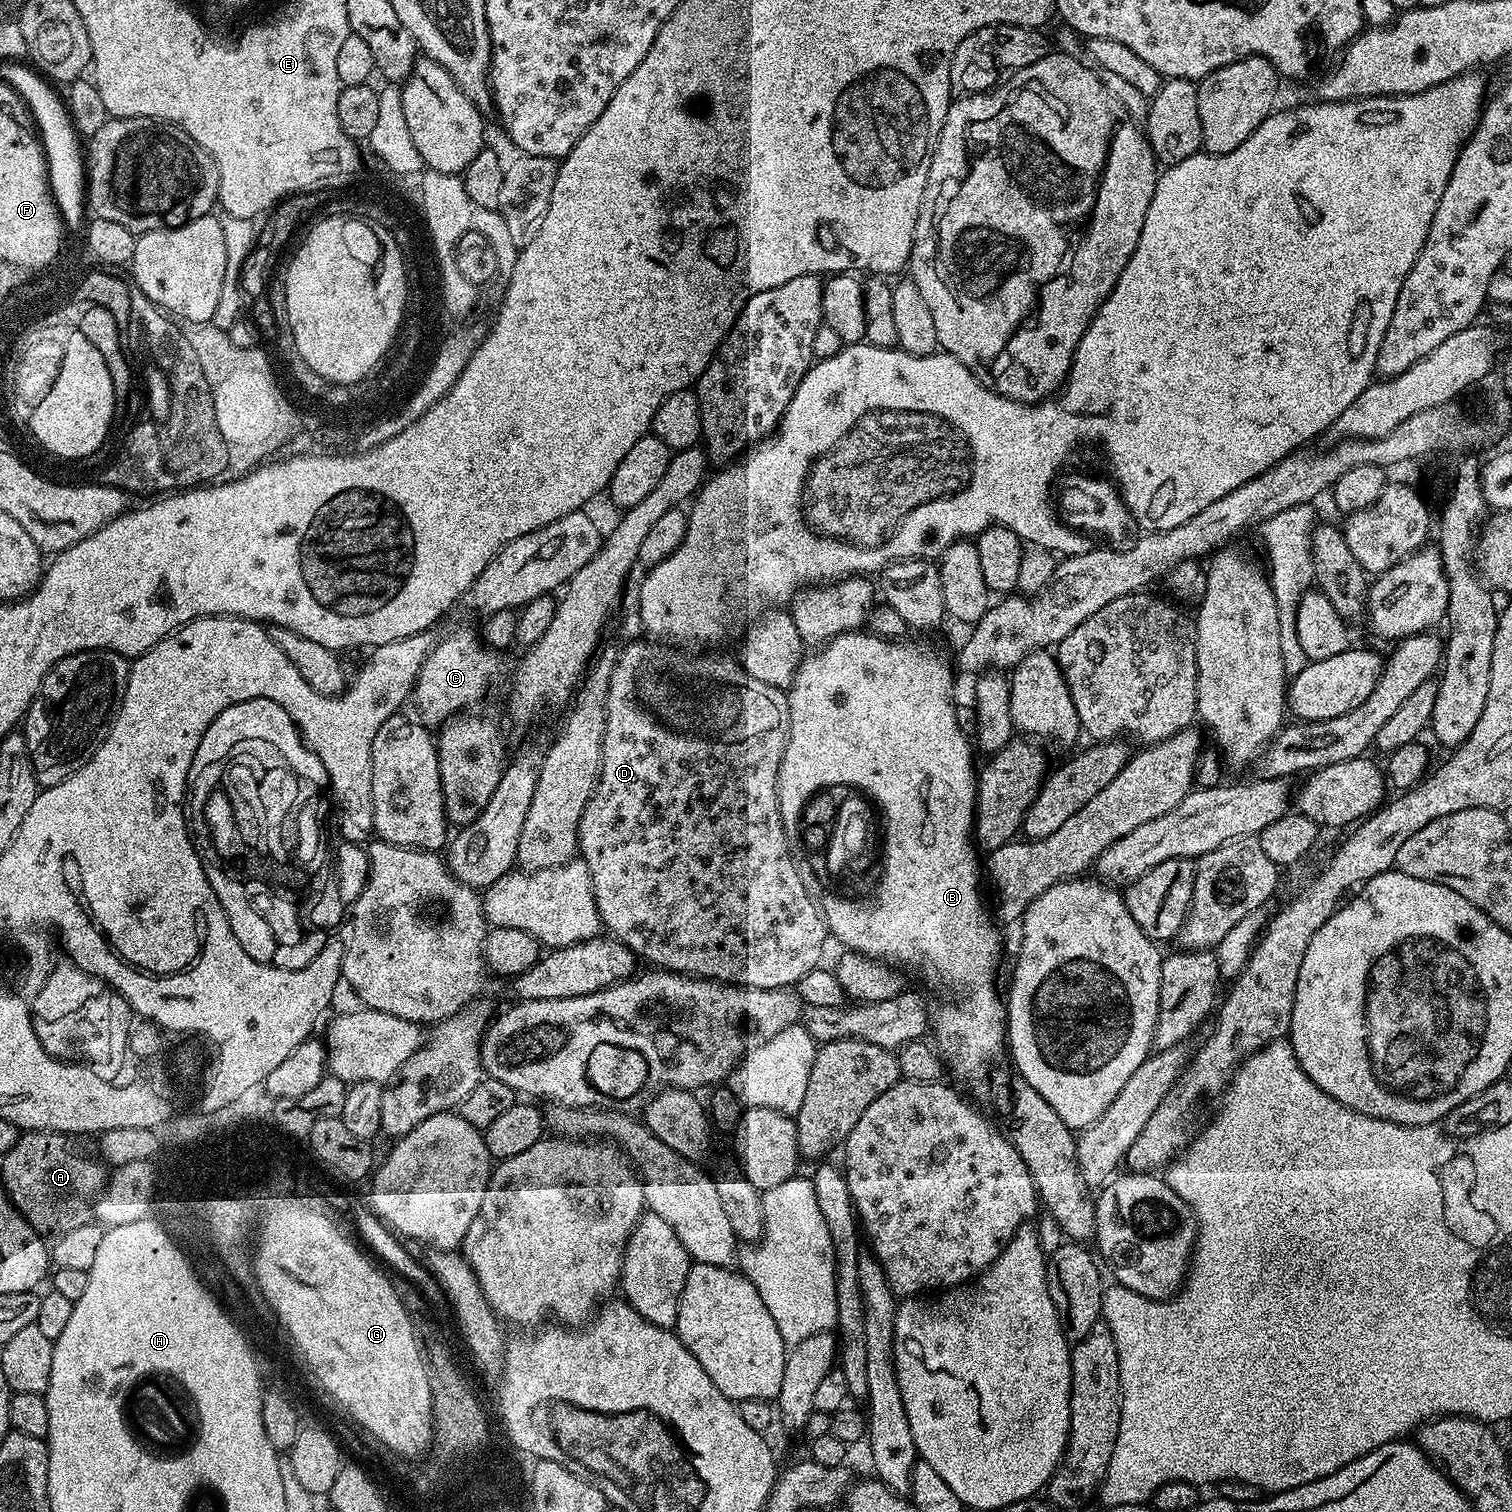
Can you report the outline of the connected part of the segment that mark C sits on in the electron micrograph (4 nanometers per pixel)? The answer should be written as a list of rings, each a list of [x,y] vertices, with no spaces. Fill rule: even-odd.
[[[456,628],[437,639],[428,651],[422,668],[416,675],[414,701],[419,719],[428,726],[439,726],[461,710],[468,710],[488,692],[492,679],[500,672],[500,660],[495,651],[484,643],[477,629]]]

